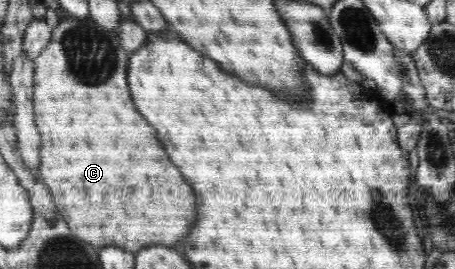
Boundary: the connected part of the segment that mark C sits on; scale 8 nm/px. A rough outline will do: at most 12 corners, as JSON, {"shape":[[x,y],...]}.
{"shape":[[90,16],[34,57],[40,180],[75,237],[137,253],[193,189]]}

